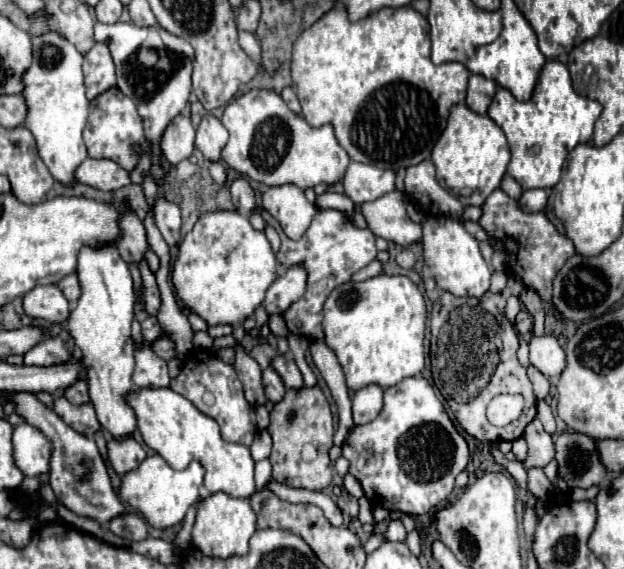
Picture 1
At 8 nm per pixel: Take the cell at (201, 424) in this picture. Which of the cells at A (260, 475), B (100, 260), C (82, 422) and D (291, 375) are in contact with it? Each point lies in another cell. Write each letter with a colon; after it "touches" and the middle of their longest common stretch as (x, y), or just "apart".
A: touches (253, 477)
B: touches (131, 407)
C: apart
D: apart

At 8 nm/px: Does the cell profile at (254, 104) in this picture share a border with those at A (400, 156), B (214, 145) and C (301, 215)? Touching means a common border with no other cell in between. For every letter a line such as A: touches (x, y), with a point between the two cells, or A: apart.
A: touches (334, 134)
B: touches (228, 136)
C: touches (288, 183)

